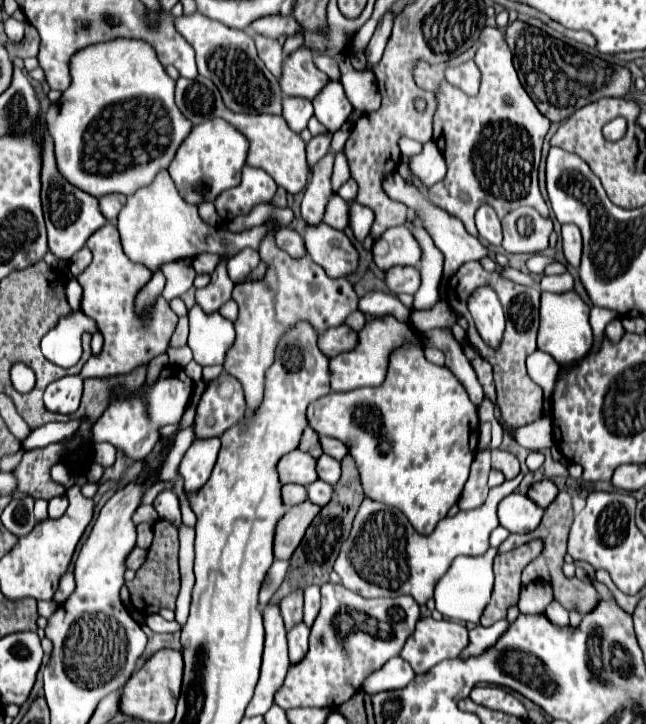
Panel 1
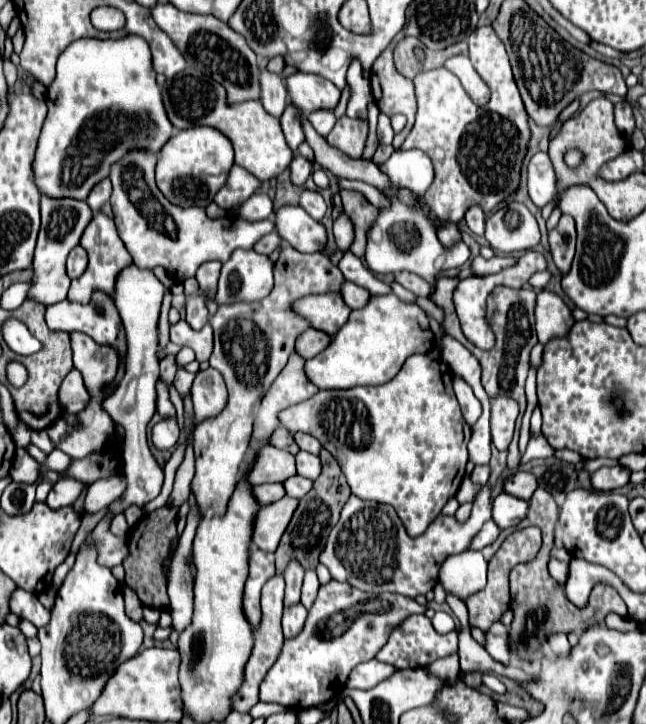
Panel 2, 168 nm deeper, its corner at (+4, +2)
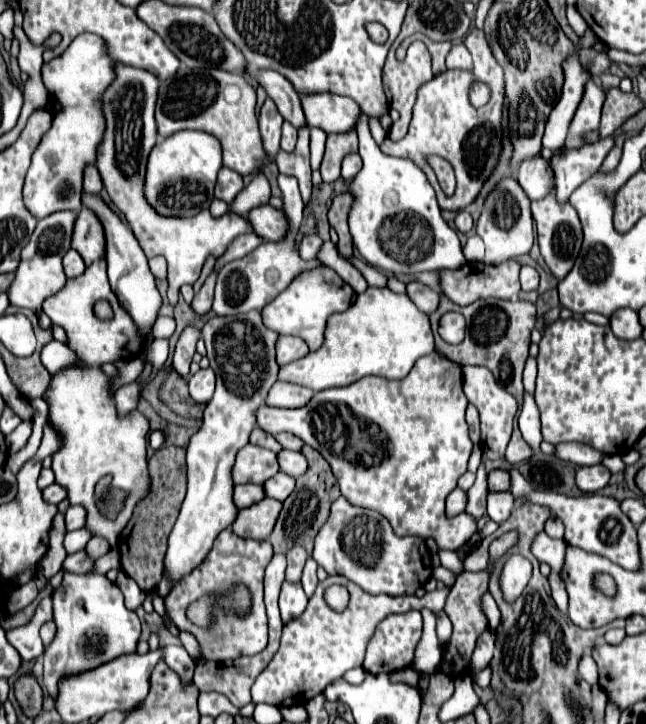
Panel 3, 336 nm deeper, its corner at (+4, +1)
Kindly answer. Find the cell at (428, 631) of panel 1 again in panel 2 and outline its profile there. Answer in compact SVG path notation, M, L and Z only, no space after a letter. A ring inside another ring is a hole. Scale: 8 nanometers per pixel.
M414 614L414 616L408 616L392 632L392 636L386 642L386 646L378 652L376 660L392 664L398 670L424 668L424 666L430 666L434 660L444 658L444 656L448 656L448 654L452 654L456 650L458 650L458 630L452 630L448 634L440 634L440 632L434 630L434 626L432 626L432 622L430 622L430 618L426 614Z

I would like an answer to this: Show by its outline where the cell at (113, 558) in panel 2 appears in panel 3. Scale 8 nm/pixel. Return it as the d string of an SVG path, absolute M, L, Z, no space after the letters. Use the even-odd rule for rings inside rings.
M78 551L74 555L68 555L62 563L62 571L64 573L86 573L88 569L92 569L92 559L88 559L86 551Z

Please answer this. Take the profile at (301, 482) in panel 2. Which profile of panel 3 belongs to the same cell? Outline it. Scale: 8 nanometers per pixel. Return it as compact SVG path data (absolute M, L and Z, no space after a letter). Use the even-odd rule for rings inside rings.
M276 473L272 479L264 481L264 493L266 497L270 499L278 499L278 501L284 501L290 493L292 493L292 487L294 487L294 477L290 475L284 475L284 473Z

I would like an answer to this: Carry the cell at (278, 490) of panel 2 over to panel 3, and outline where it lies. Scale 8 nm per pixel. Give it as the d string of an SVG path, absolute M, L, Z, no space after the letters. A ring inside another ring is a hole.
M234 485L234 503L238 509L250 507L252 503L258 503L260 499L264 499L264 489L262 485Z

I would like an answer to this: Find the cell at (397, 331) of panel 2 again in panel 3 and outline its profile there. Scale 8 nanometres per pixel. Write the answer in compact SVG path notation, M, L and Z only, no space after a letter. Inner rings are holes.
M368 287L356 297L352 307L334 313L324 331L324 345L304 359L292 361L278 371L278 381L324 391L344 387L366 375L380 375L386 379L404 379L418 357L434 351L434 337L428 315L404 295L386 287Z

